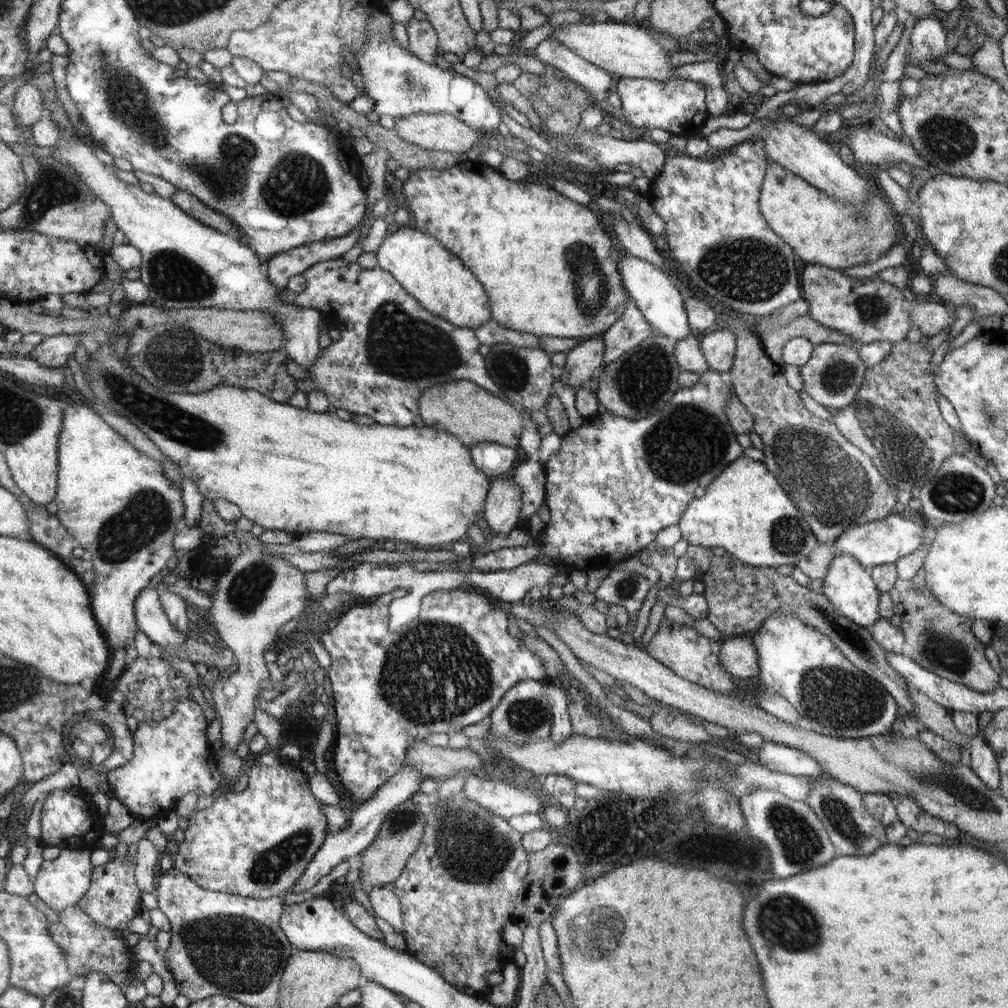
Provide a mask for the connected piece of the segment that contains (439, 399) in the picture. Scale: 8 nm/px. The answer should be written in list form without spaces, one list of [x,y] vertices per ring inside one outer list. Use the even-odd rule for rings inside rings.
[[[462,380],[432,386],[430,390],[426,390],[426,394],[421,395],[418,406],[419,416],[426,426],[436,426],[436,430],[454,434],[454,438],[466,442],[467,447],[476,446],[479,442],[495,442],[514,449],[518,446],[518,440],[521,440],[523,430],[526,429],[526,419],[521,411],[474,382]],[[432,404],[438,406],[434,408],[438,416],[432,416]]]

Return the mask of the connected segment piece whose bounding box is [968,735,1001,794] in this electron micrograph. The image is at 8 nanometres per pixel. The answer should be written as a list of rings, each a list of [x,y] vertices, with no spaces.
[[[982,736],[972,737],[969,742],[968,754],[970,762],[968,766],[994,791],[1001,794],[1000,773],[997,758],[993,748]]]

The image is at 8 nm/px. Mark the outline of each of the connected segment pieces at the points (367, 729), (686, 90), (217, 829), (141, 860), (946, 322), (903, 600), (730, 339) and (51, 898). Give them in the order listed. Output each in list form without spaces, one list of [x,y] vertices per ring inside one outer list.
[[[458,587],[457,589],[447,591],[438,590],[427,594],[422,597],[421,610],[418,618],[412,623],[401,626],[398,630],[391,631],[388,623],[389,605],[394,598],[407,595],[408,593],[408,589],[396,589],[394,592],[382,596],[362,600],[354,608],[348,610],[333,629],[330,629],[319,638],[331,656],[331,666],[326,670],[326,675],[332,684],[334,714],[336,714],[338,727],[335,735],[336,740],[332,743],[328,757],[331,759],[333,774],[336,774],[338,784],[348,794],[350,804],[354,803],[356,806],[365,804],[390,777],[400,772],[402,765],[406,764],[407,749],[415,740],[425,740],[431,734],[453,734],[465,726],[487,720],[493,710],[501,704],[505,694],[514,685],[518,685],[526,680],[540,681],[545,677],[545,666],[543,666],[541,658],[533,654],[533,650],[528,650],[525,643],[521,641],[521,638],[514,638],[514,636],[508,634],[508,618],[506,618],[506,612],[502,612],[502,608],[494,609],[492,606],[488,606],[486,594],[475,589]]]
[[[616,78],[614,91],[619,94],[623,120],[631,127],[662,128],[671,135],[688,139],[701,133],[710,117],[705,104],[705,89],[700,81],[674,78],[668,82],[639,78]]]
[[[252,759],[252,761],[247,766],[249,781],[247,788],[244,791],[234,793],[231,789],[226,789],[221,792],[220,797],[214,801],[214,803],[207,807],[205,810],[200,810],[192,812],[189,818],[189,826],[184,833],[184,842],[177,846],[177,853],[174,856],[173,867],[176,870],[185,872],[186,875],[190,876],[190,879],[194,880],[198,886],[205,888],[205,890],[210,890],[212,892],[220,892],[227,894],[234,894],[243,898],[254,898],[255,900],[267,900],[273,897],[278,897],[282,895],[284,891],[288,891],[296,885],[298,879],[302,878],[307,866],[313,861],[312,856],[316,856],[318,850],[320,850],[326,838],[326,818],[320,808],[320,800],[316,799],[309,789],[309,784],[306,782],[301,785],[294,779],[293,775],[290,773],[292,770],[297,770],[302,773],[300,767],[294,765],[293,763],[282,761],[279,767],[268,767],[262,765],[262,763],[257,762]]]
[[[146,837],[139,840],[136,848],[138,848],[138,852],[134,857],[137,863],[137,878],[135,880],[140,891],[153,892],[157,884],[156,880],[160,877],[158,864],[163,855]]]
[[[926,301],[912,308],[912,323],[923,336],[934,337],[957,319],[954,308],[938,302]]]
[[[897,579],[889,590],[894,608],[902,617],[901,629],[905,633],[906,648],[902,654],[917,662],[928,672],[964,684],[976,692],[992,692],[999,687],[999,676],[984,655],[986,644],[972,633],[972,619],[946,609],[932,594],[928,585],[916,589],[911,580]]]
[[[718,330],[704,335],[701,350],[705,352],[706,363],[709,364],[711,371],[722,373],[732,369],[737,352],[735,341],[736,334],[732,334],[730,330]]]
[[[64,849],[55,860],[46,860],[41,864],[34,883],[34,894],[52,910],[62,912],[65,908],[76,905],[87,894],[86,890],[90,888],[90,874],[92,864],[88,849]]]

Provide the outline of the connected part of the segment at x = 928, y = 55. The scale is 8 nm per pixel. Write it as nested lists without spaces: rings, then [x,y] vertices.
[[[928,15],[919,19],[910,35],[910,50],[905,66],[916,66],[918,60],[939,60],[947,52],[952,52],[946,44],[946,31],[936,15]]]

